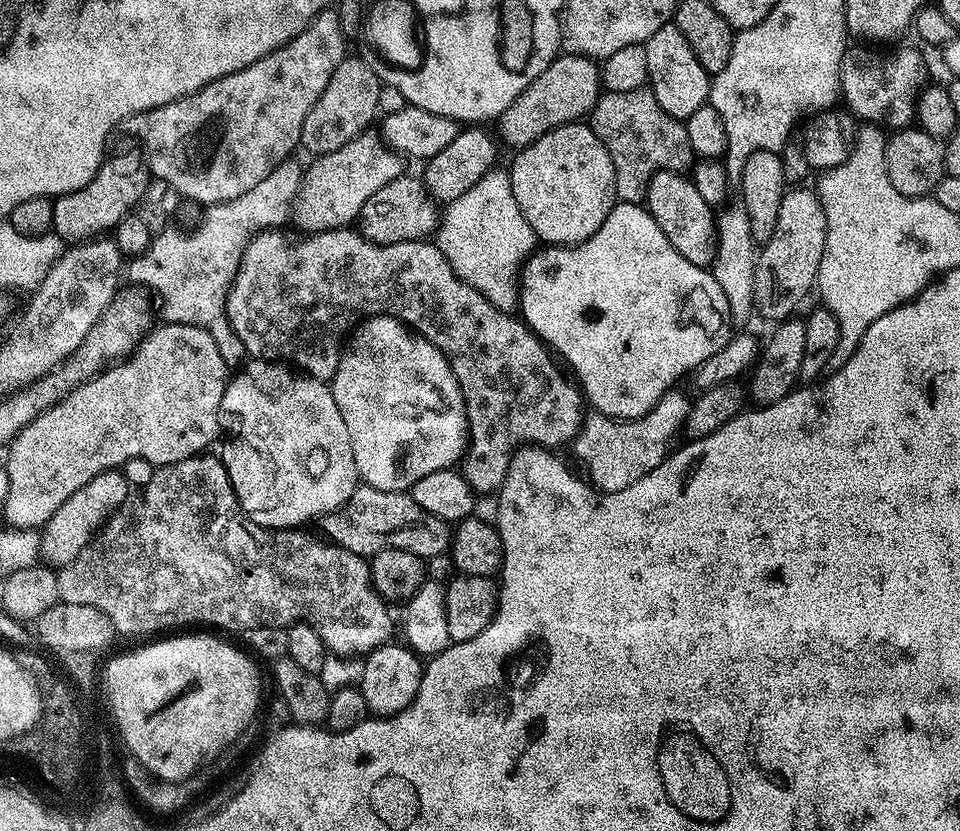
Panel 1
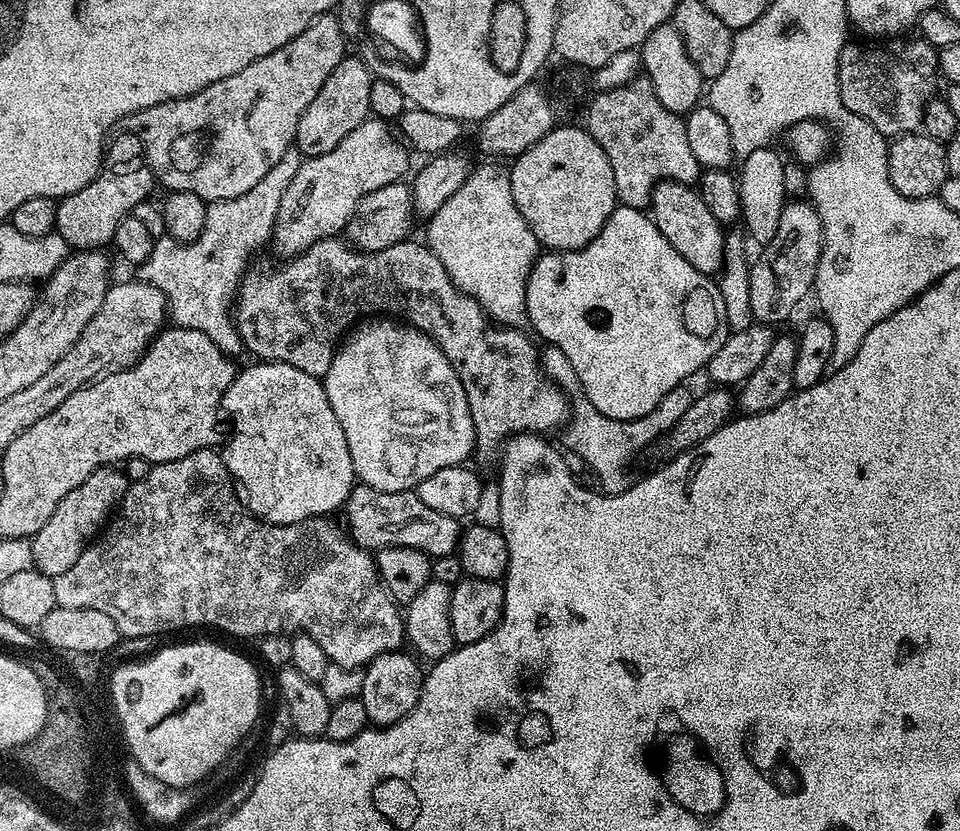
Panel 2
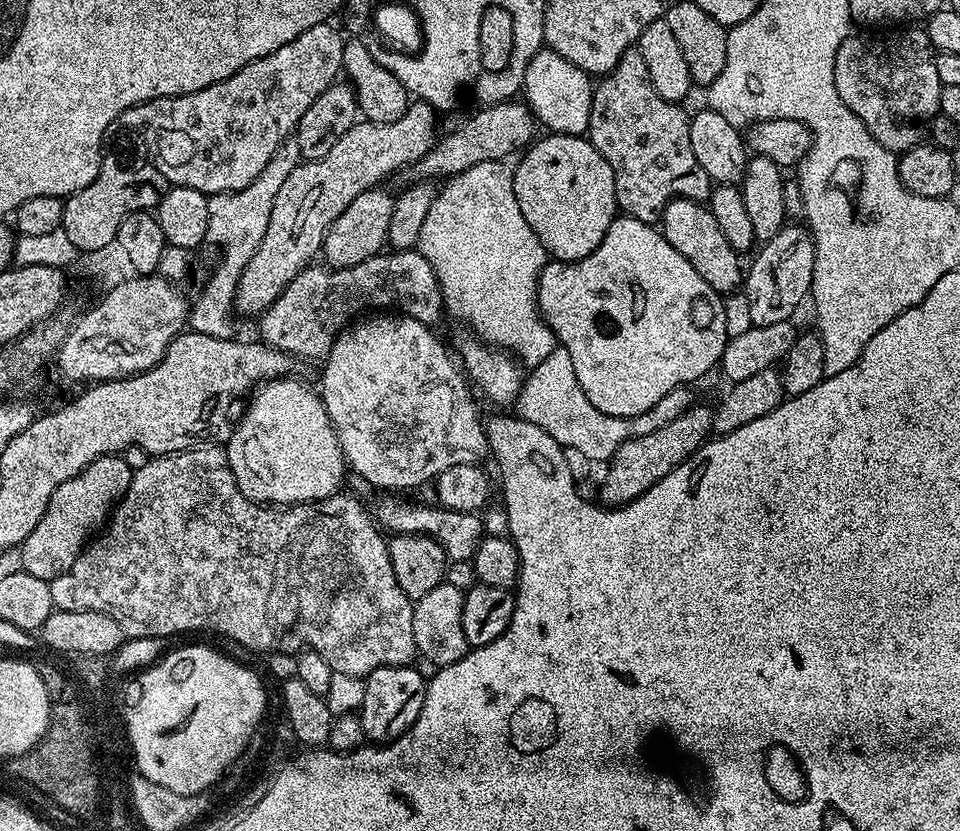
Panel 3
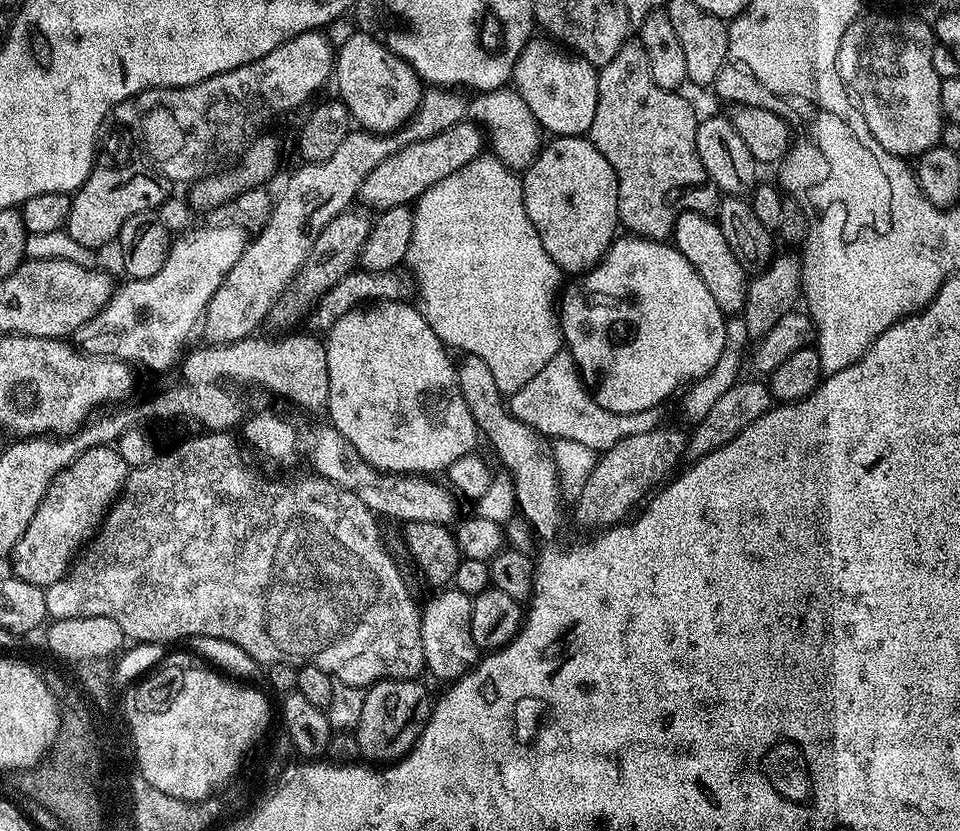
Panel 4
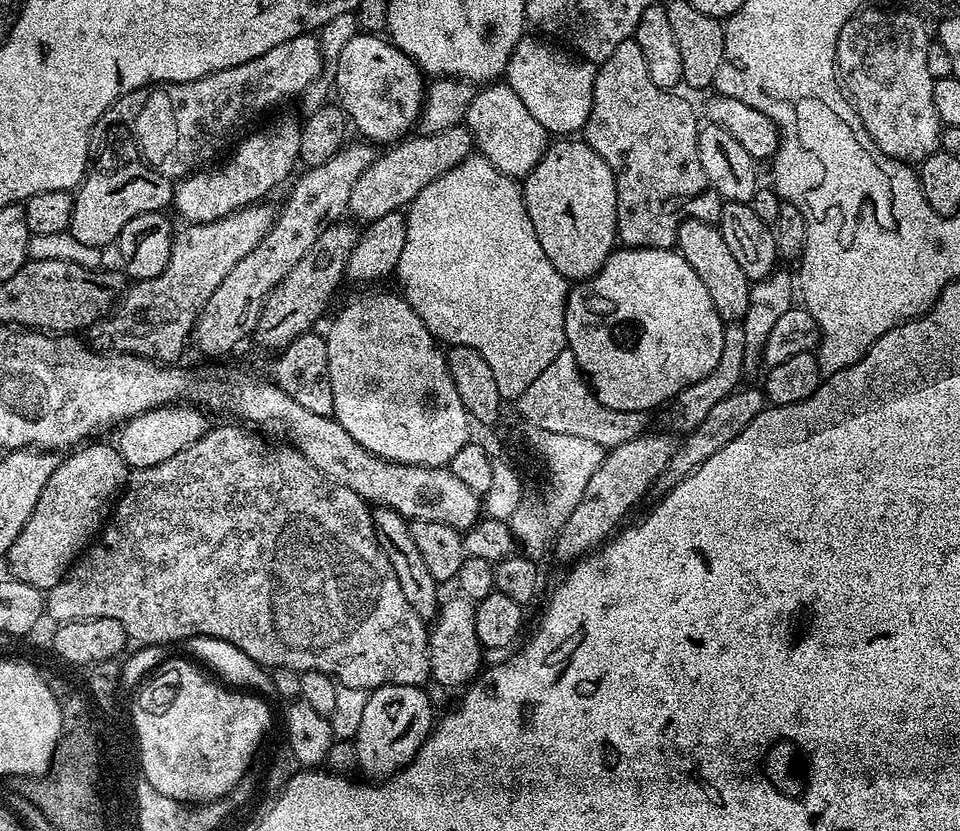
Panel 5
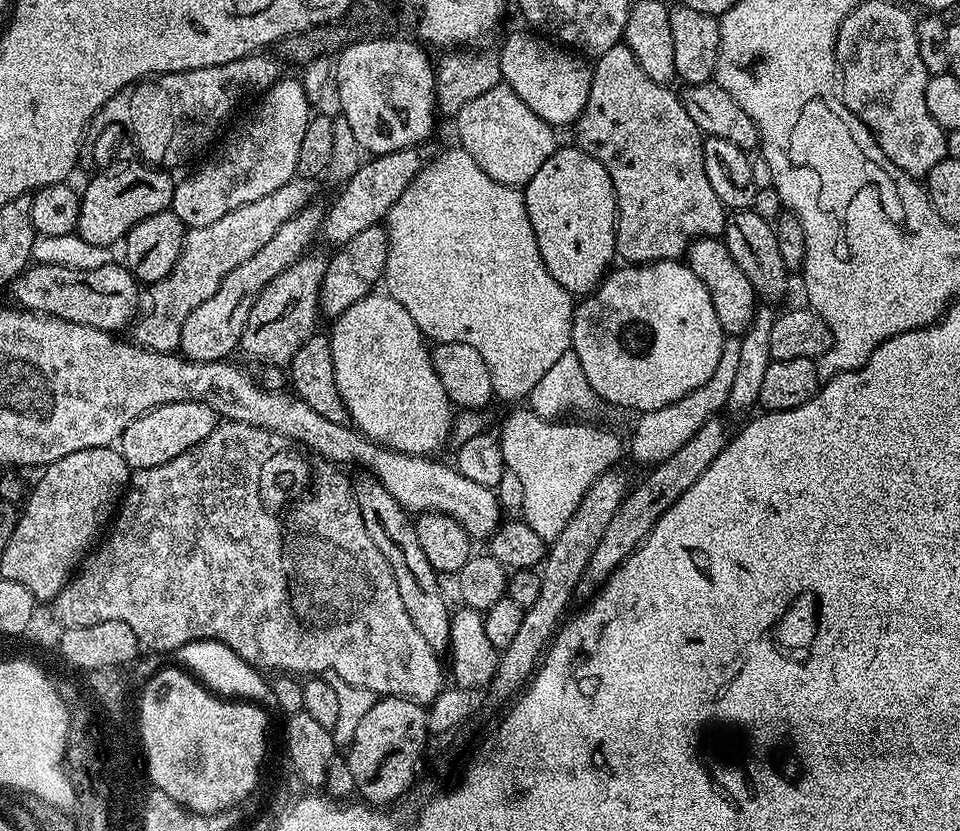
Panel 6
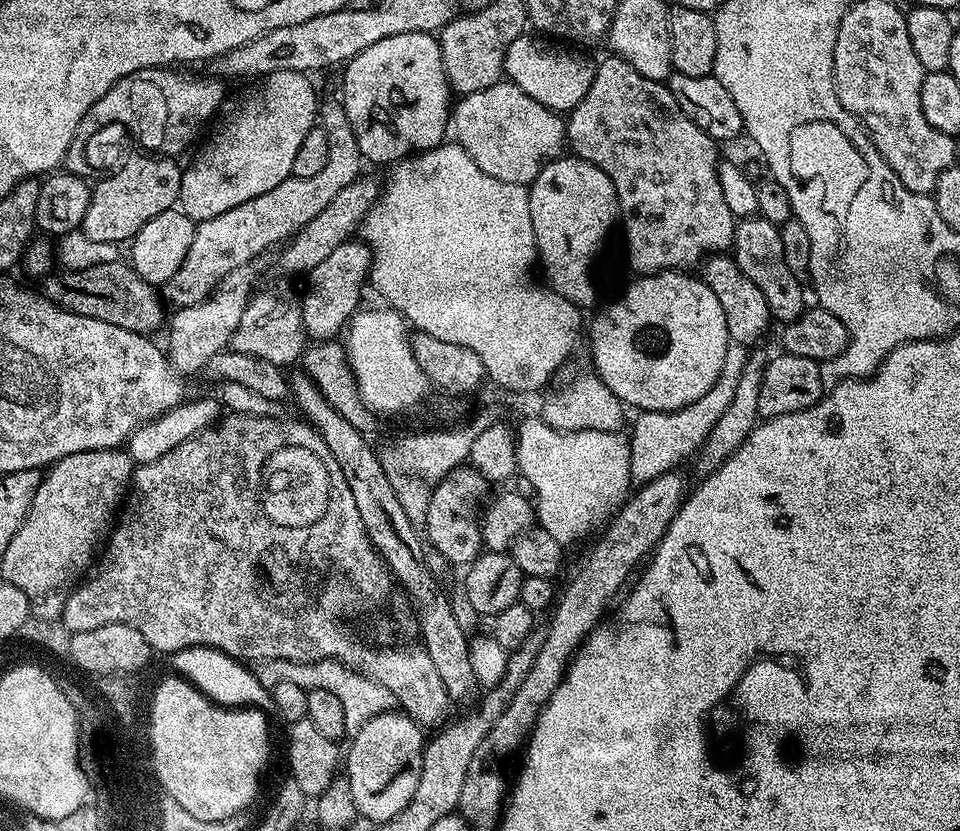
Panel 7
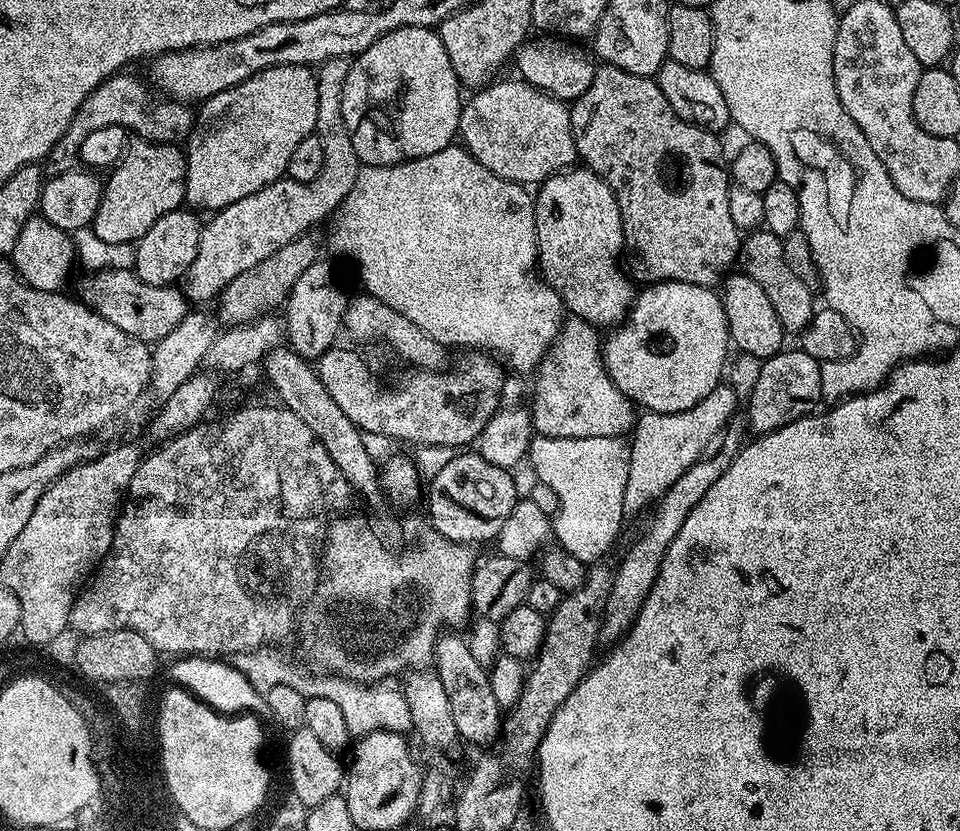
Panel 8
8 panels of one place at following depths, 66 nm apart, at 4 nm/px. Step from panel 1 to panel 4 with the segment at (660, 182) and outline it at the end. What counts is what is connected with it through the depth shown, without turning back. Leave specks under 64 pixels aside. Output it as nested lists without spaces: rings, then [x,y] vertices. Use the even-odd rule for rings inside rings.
[[[681,212],[673,224],[670,240],[682,258],[694,266],[698,278],[702,278],[706,290],[710,290],[710,295],[722,311],[725,314],[743,313],[750,272],[742,266],[742,262],[738,262],[738,258],[734,258],[734,250],[730,250],[730,242],[726,242],[715,219],[702,212]]]

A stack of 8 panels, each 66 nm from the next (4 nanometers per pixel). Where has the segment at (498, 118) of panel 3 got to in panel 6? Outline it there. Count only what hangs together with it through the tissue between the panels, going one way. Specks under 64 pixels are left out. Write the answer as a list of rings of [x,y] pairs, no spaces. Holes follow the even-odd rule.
[[[419,147],[403,148],[397,152],[391,152],[385,156],[372,156],[365,159],[360,169],[352,175],[349,180],[343,181],[340,193],[332,200],[332,205],[327,205],[324,223],[320,226],[319,235],[325,236],[332,243],[332,246],[345,244],[350,238],[354,238],[354,234],[366,230],[370,226],[380,224],[387,217],[389,209],[392,208],[394,202],[398,202],[398,198],[402,194],[402,190],[406,190],[406,186],[418,173],[422,167],[422,159],[420,160]]]

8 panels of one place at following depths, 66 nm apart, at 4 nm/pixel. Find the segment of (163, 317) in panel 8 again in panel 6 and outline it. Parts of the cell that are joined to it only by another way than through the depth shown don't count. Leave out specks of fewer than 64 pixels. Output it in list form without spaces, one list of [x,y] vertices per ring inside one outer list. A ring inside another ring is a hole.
[[[33,263],[10,285],[11,299],[27,312],[57,316],[66,322],[94,326],[104,332],[119,333],[135,320],[142,288],[123,263],[109,263],[97,269],[74,269],[68,265]]]

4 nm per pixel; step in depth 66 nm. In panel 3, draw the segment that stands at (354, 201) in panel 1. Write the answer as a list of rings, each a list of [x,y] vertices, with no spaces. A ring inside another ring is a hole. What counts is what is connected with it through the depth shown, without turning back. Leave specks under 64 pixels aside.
[[[413,99],[406,114],[394,122],[374,122],[361,119],[330,149],[326,158],[306,160],[294,170],[290,178],[282,182],[274,198],[274,210],[270,210],[270,223],[254,258],[246,262],[246,268],[238,278],[234,308],[244,316],[259,317],[286,290],[286,286],[312,260],[321,255],[326,230],[366,190],[383,185],[387,176],[395,174],[407,164],[415,165],[432,148],[438,139],[437,109],[424,100]]]

